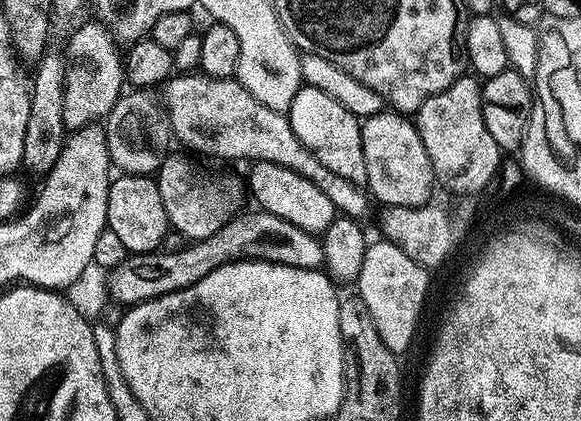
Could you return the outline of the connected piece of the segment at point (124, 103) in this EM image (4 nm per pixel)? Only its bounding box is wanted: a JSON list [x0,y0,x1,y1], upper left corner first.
[104,89,171,175]

